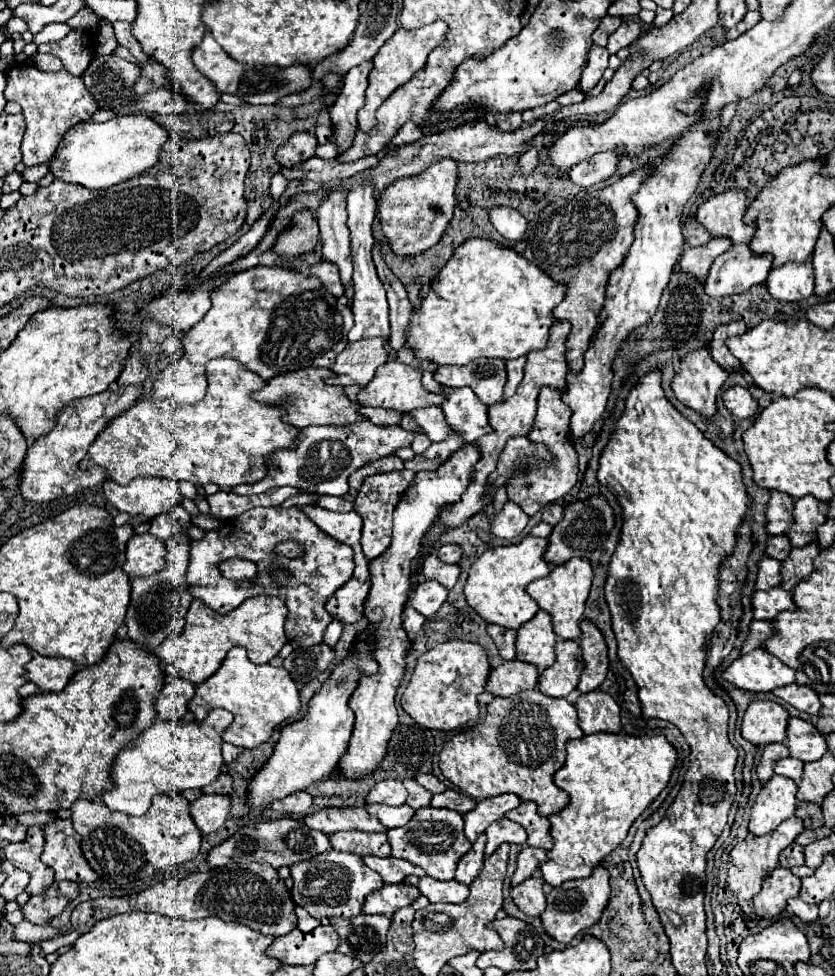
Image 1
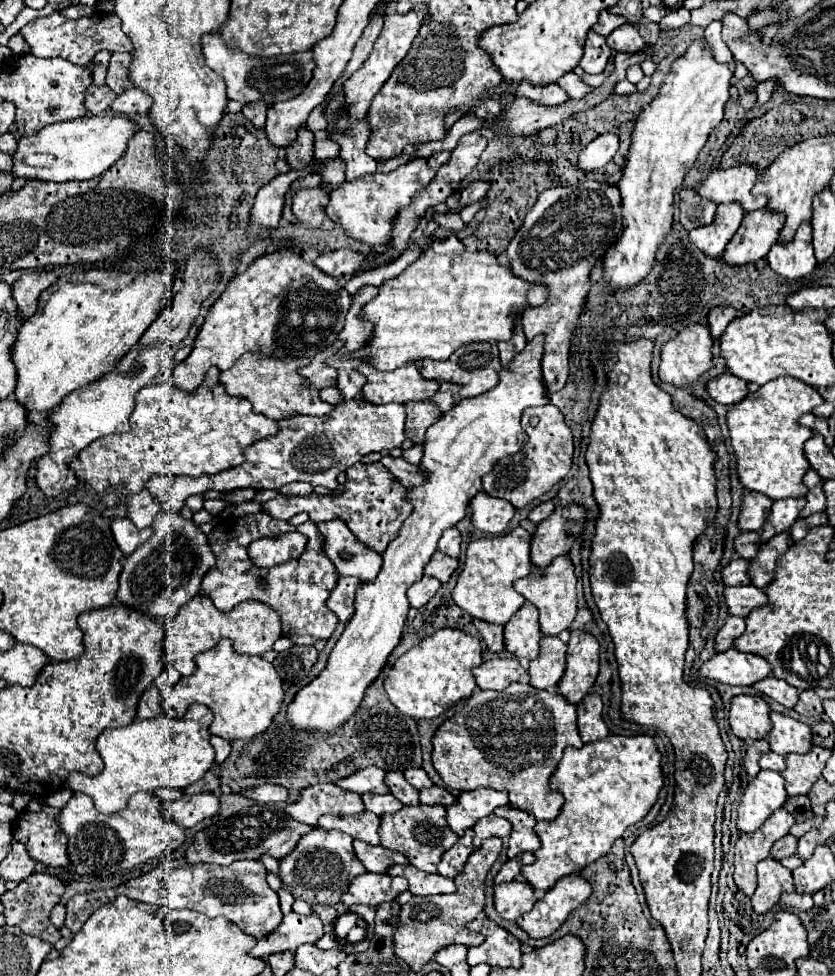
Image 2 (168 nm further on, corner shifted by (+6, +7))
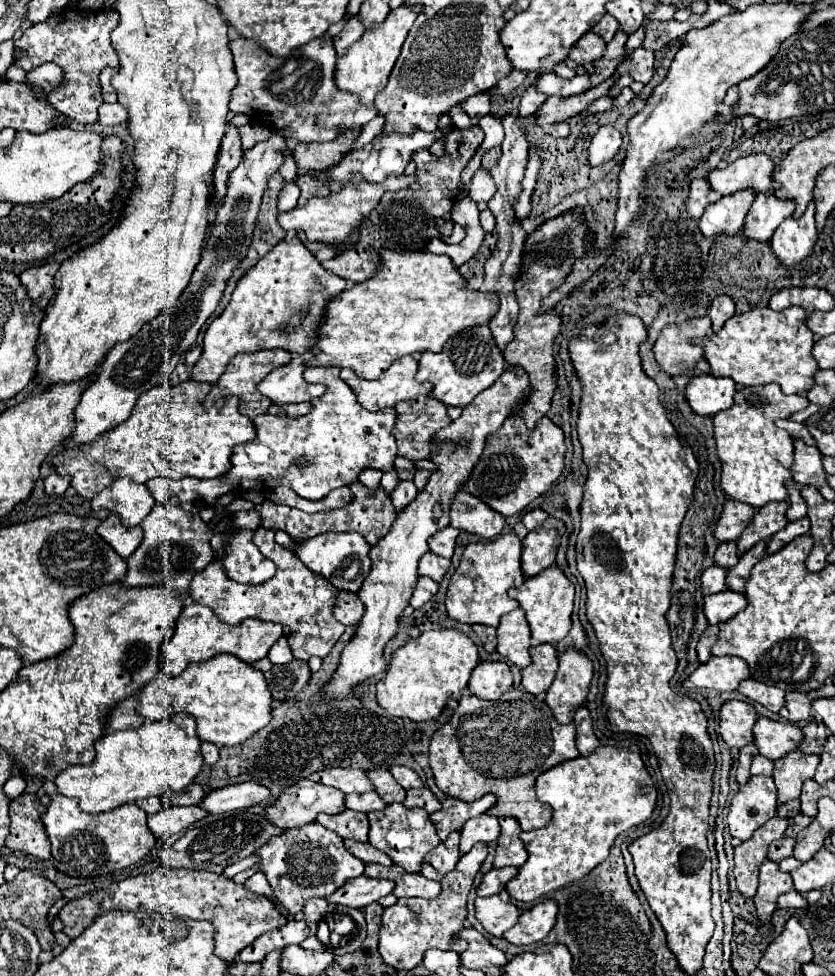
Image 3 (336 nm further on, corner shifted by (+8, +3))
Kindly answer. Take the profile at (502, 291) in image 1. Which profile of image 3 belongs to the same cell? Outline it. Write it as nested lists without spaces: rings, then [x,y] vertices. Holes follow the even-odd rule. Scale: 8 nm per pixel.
[[[429,250],[421,252],[383,252],[383,262],[377,276],[363,284],[355,284],[351,290],[339,294],[327,306],[325,322],[319,328],[317,352],[307,366],[337,366],[351,368],[361,378],[375,380],[395,360],[415,352],[441,352],[445,342],[461,330],[483,326],[491,322],[491,316],[499,310],[499,296],[495,292],[479,292],[467,288],[467,278],[453,266],[449,256],[439,256]]]

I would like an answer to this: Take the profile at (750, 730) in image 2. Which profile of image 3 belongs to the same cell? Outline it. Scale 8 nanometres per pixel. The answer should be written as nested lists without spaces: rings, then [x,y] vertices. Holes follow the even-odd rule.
[[[729,700],[721,706],[721,726],[719,734],[729,748],[743,748],[753,742],[753,724],[757,712],[751,704],[741,700]]]

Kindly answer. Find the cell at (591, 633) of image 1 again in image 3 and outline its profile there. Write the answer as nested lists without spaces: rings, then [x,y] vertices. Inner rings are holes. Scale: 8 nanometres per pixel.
[[[565,650],[559,656],[559,670],[547,690],[547,706],[561,724],[573,720],[575,710],[585,702],[593,680],[593,662],[581,650]]]

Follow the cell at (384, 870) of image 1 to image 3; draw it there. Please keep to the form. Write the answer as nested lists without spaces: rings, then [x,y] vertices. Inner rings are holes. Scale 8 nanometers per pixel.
[[[345,840],[345,848],[353,856],[363,860],[363,864],[383,864],[383,866],[391,866],[393,864],[393,860],[387,854],[379,852],[375,846],[371,846],[367,842],[363,844],[363,842],[357,842],[357,840]]]

